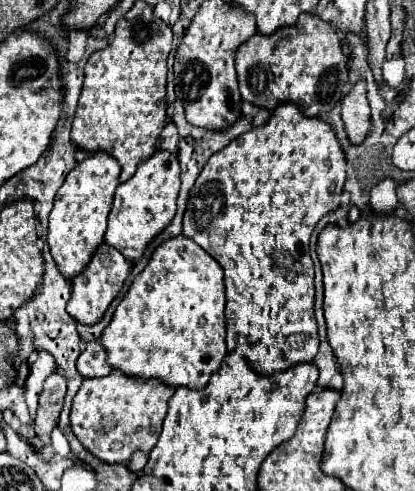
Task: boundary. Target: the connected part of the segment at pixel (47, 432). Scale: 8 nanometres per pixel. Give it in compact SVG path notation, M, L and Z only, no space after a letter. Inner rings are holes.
M53 372L45 380L45 388L39 398L39 408L35 416L35 432L43 440L43 444L51 444L51 430L57 424L59 412L63 408L65 392L67 392L65 376L59 372Z

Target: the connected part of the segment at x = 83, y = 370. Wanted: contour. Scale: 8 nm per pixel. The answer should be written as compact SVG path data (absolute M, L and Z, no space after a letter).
M91 340L85 344L83 352L77 358L77 370L83 378L107 376L113 370L105 358L105 348L99 340Z

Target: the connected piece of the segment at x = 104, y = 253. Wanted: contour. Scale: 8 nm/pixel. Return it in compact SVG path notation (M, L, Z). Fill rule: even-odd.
M105 242L93 252L89 264L81 270L81 274L77 274L71 284L73 284L73 292L71 292L71 300L67 302L67 312L81 324L95 324L103 318L107 306L111 304L111 300L121 292L123 282L129 274L129 262L127 258L113 246L107 246Z

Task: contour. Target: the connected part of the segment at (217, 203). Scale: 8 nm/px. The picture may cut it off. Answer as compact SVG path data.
M281 102L263 126L253 126L251 130L247 130L245 134L241 134L239 138L229 142L229 146L225 146L223 150L213 154L209 158L209 162L205 164L205 168L201 170L197 182L193 184L193 190L189 192L187 210L185 210L185 216L183 216L183 234L189 236L191 240L195 240L203 250L207 250L221 264L221 268L225 272L227 348L229 350L241 350L243 356L247 358L247 362L251 364L251 368L255 372L263 374L263 376L273 374L277 370L287 370L287 368L301 364L301 362L313 362L313 358L319 350L317 320L315 320L315 312L313 312L315 286L313 286L313 260L309 256L309 238L311 238L311 232L313 232L315 224L319 222L319 218L325 212L335 210L339 206L339 196L343 192L345 178L347 178L347 160L345 160L345 154L341 150L341 144L337 142L337 136L333 134L333 128L329 128L327 122L321 122L321 118L303 116L301 110L295 104Z

